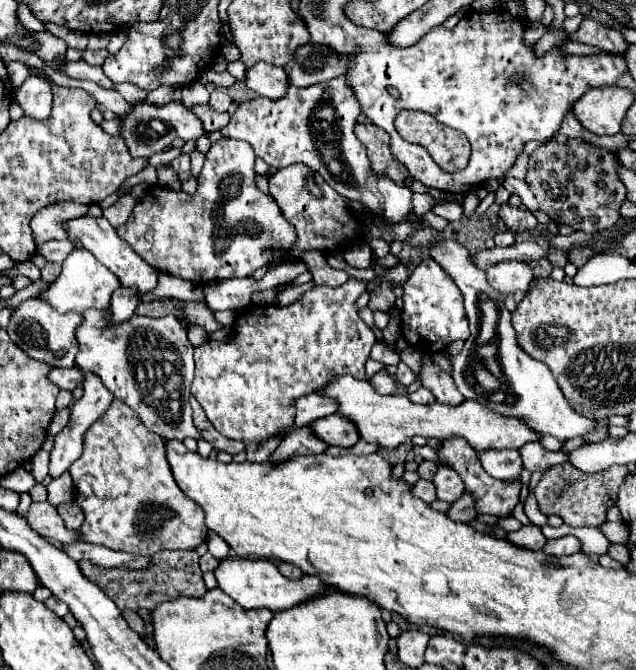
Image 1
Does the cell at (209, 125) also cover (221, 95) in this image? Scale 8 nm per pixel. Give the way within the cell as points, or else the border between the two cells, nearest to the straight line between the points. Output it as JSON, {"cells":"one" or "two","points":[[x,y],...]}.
{"cells":"two","points":[[208,103],[209,106],[211,106],[211,108],[214,108],[217,112],[228,112]]}

